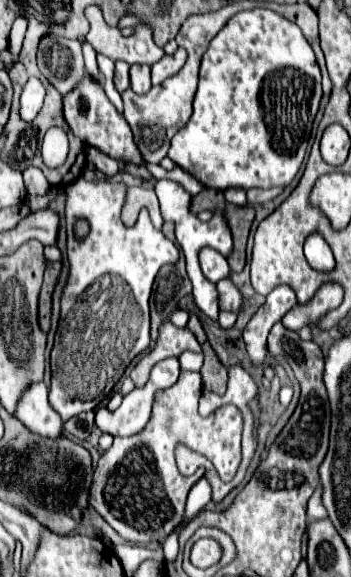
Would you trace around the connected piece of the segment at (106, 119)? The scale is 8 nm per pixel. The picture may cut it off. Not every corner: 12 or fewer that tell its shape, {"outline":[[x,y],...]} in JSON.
{"outline":[[86,77],[64,95],[76,137],[122,165],[142,167],[132,129]]}

